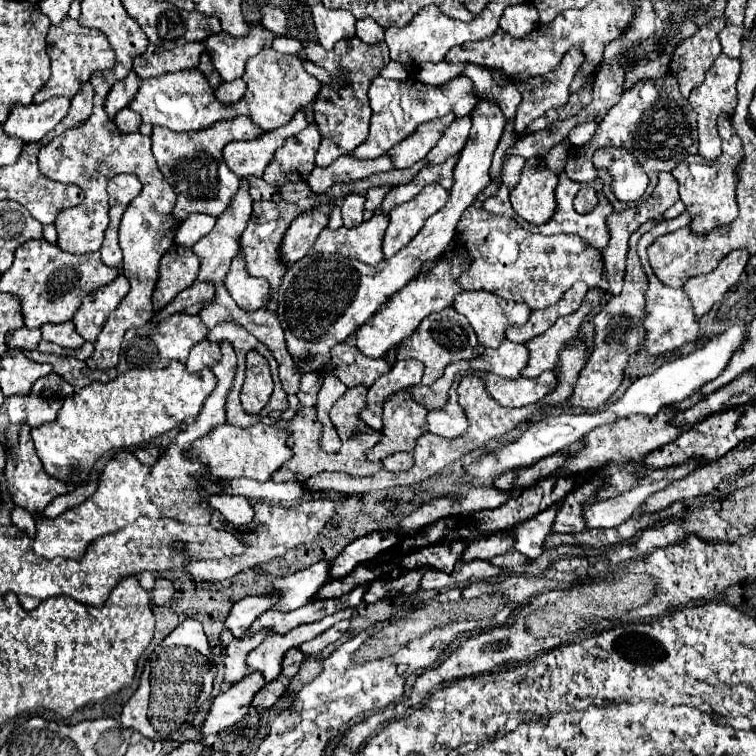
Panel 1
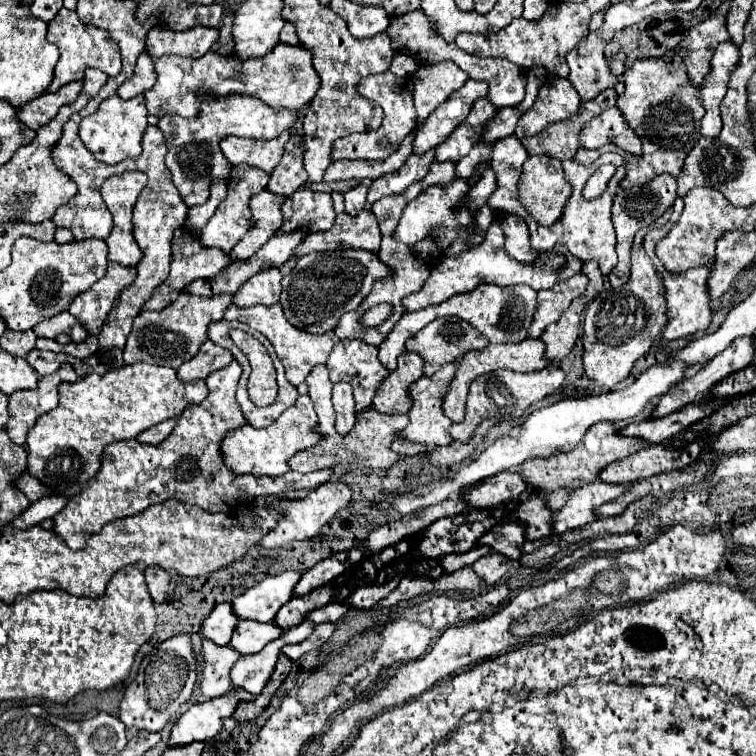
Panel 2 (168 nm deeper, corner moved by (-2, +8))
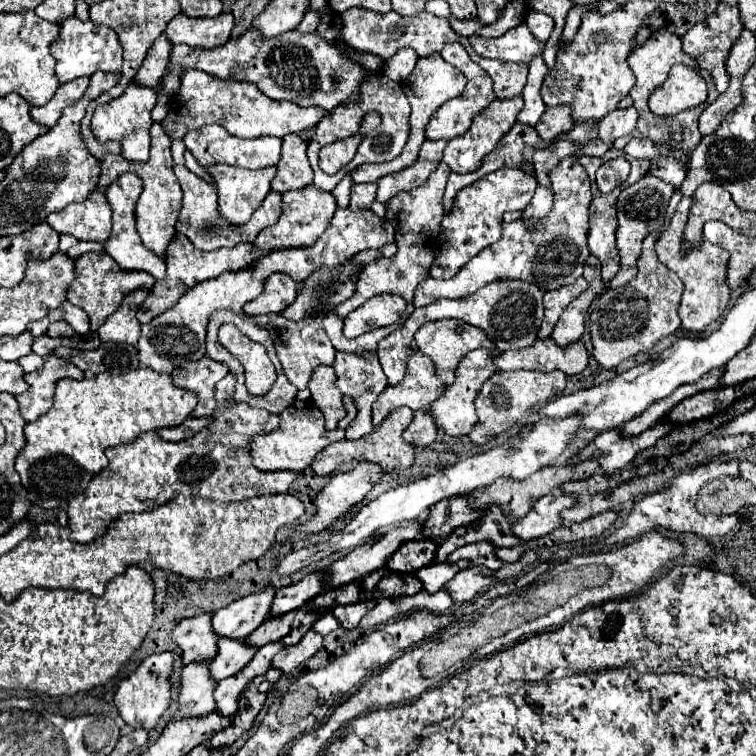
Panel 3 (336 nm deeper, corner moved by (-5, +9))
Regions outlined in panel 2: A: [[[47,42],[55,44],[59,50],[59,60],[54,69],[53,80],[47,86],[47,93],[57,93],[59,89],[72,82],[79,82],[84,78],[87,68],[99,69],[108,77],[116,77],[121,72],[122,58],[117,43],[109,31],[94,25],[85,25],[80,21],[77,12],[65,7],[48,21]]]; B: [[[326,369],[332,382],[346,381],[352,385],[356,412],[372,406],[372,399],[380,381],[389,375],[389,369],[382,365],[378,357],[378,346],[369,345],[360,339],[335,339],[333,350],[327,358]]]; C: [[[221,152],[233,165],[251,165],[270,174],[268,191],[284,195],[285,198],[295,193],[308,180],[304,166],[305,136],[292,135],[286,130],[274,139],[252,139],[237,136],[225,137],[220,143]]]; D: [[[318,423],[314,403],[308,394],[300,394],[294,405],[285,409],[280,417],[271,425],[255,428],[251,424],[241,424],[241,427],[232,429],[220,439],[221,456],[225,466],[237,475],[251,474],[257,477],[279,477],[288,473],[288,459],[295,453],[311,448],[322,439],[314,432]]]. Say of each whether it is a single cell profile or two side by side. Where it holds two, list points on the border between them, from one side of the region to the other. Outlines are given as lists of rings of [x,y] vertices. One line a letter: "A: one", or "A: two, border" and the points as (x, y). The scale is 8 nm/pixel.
A: one
B: one
C: two, border (291, 134), (284, 144), (278, 163), (269, 173)
D: one

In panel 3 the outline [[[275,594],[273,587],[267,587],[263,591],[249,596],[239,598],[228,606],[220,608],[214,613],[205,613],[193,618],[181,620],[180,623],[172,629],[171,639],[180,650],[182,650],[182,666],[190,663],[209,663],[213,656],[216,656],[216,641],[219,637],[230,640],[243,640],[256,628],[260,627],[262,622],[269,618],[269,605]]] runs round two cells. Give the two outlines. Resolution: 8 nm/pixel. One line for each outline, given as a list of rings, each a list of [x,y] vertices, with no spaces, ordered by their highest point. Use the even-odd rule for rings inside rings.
[[[273,587],[239,598],[228,606],[214,611],[213,635],[223,639],[243,640],[269,618],[269,605],[275,594]]]
[[[213,613],[181,620],[172,629],[171,639],[182,650],[182,666],[209,663],[216,656],[218,636],[212,632]]]

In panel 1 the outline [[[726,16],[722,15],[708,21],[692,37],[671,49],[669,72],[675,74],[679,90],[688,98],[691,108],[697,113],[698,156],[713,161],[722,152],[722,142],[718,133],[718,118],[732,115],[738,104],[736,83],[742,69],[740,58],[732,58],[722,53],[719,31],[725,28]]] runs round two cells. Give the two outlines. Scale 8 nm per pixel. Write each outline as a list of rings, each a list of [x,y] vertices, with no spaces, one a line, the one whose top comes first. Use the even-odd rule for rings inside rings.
[[[726,16],[716,17],[700,27],[692,37],[681,41],[677,48],[671,49],[668,73],[677,77],[683,97],[688,98],[691,90],[703,83],[707,70],[722,53],[718,34],[725,24]]]
[[[719,54],[711,68],[705,74],[701,85],[694,87],[688,97],[691,108],[697,113],[698,123],[698,156],[713,161],[722,152],[722,142],[718,133],[718,118],[722,115],[732,115],[738,104],[736,83],[742,69],[740,58],[732,58]]]

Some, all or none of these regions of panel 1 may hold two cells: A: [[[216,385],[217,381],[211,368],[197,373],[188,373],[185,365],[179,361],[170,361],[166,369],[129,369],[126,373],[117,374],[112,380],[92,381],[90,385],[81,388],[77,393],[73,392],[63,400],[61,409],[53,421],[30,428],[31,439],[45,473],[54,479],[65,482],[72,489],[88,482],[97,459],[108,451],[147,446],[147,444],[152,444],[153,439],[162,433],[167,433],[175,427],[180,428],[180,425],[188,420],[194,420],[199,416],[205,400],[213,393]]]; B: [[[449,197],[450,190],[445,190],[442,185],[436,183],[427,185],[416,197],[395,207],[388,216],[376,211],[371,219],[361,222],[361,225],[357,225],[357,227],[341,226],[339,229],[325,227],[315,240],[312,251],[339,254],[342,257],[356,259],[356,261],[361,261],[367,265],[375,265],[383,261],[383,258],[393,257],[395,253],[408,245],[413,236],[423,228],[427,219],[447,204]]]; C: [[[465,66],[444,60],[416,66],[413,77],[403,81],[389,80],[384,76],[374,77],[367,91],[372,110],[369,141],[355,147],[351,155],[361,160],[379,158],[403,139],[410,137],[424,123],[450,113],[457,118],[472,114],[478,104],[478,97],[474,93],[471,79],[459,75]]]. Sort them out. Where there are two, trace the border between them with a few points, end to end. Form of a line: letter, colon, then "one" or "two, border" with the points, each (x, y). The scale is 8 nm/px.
A: one
B: two, border (388, 215), (388, 225), (381, 243), (383, 257)
C: two, border (458, 75), (439, 85), (425, 84), (413, 77)

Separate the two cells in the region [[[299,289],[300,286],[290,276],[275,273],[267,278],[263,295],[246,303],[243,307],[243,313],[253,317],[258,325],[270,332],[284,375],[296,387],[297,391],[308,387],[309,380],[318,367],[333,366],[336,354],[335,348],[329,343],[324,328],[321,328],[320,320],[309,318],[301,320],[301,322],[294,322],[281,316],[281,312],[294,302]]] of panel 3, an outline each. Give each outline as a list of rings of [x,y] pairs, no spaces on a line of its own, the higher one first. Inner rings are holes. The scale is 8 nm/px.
[[[275,273],[267,278],[263,295],[258,296],[243,307],[243,313],[250,317],[281,314],[296,299],[300,286],[290,276]]]
[[[281,314],[253,316],[253,320],[270,332],[284,375],[297,391],[308,387],[309,380],[318,367],[333,366],[336,350],[329,343],[324,328],[321,328],[320,320],[309,318],[294,322],[284,319]]]

